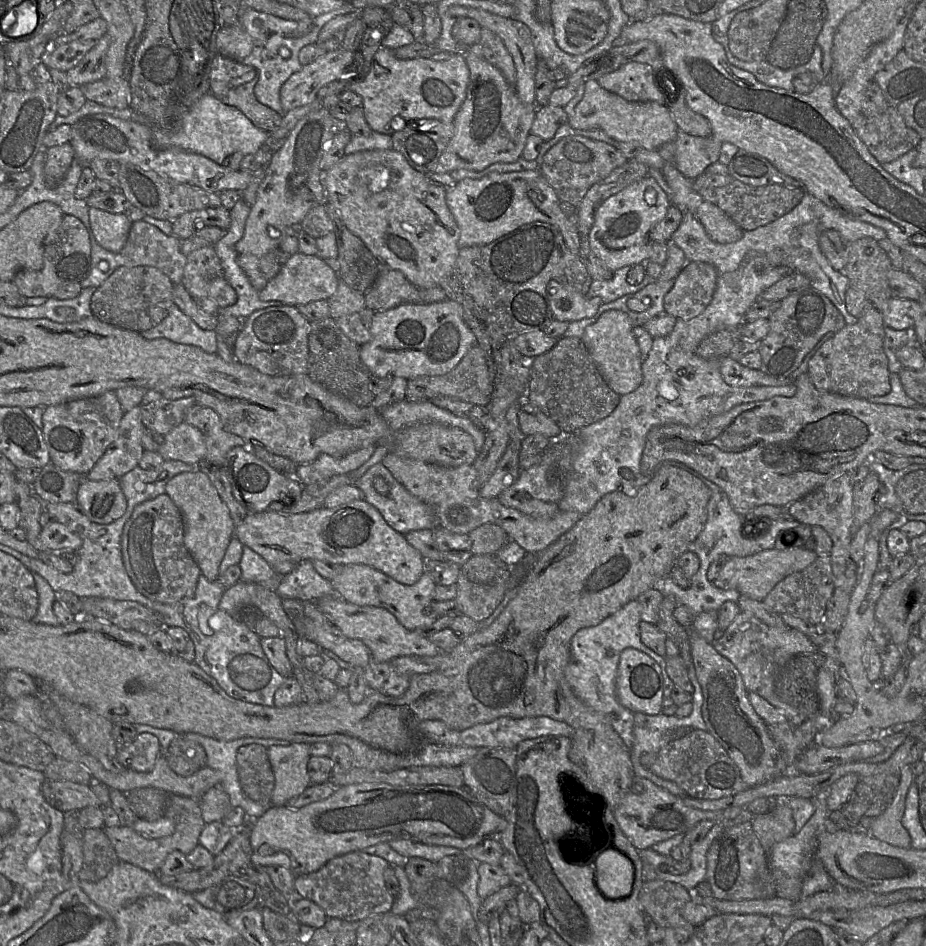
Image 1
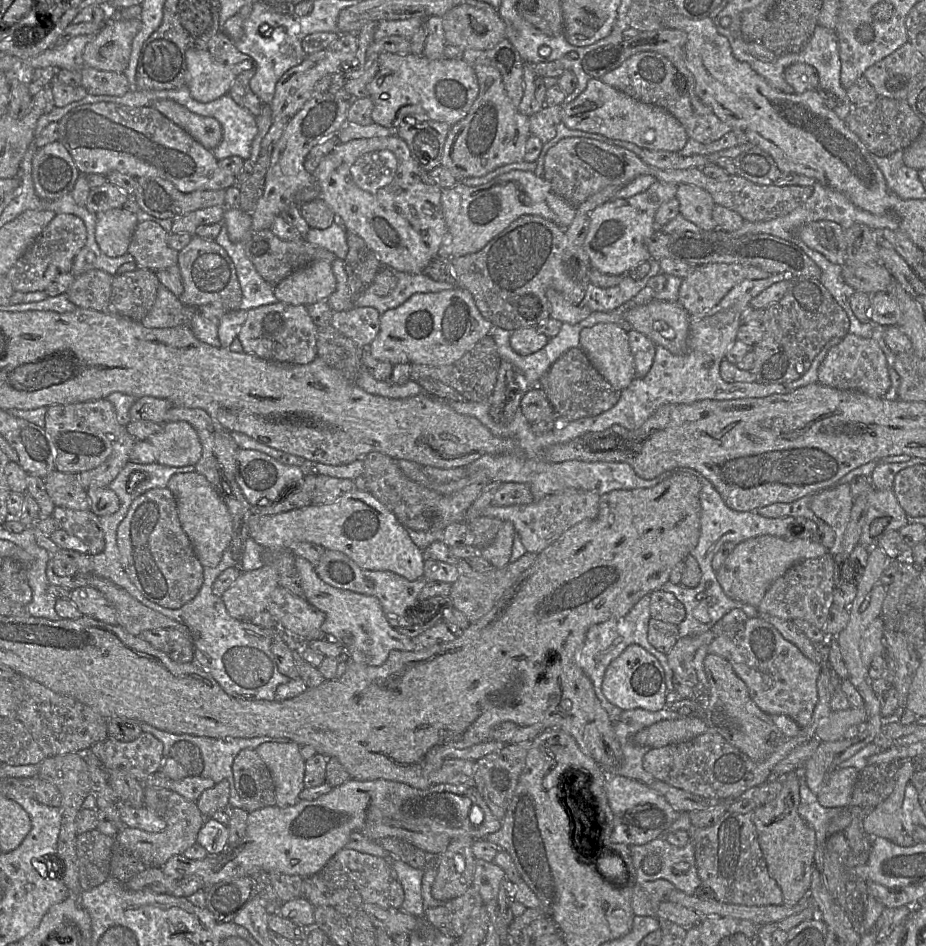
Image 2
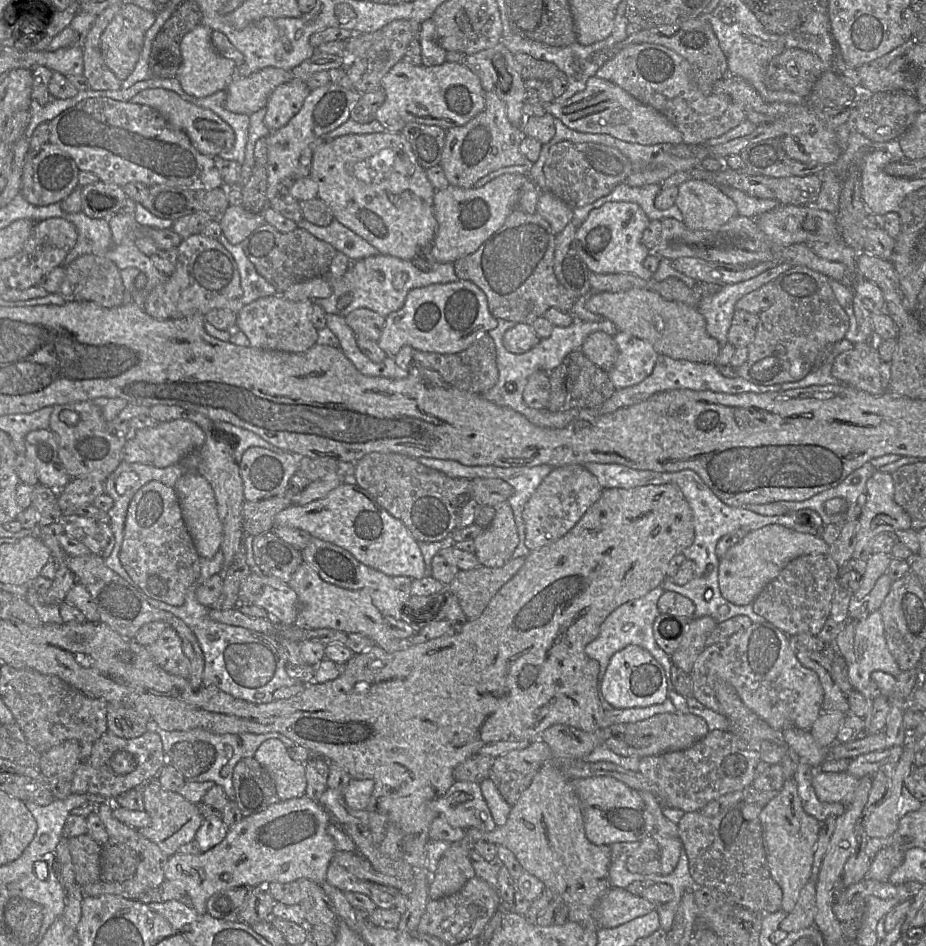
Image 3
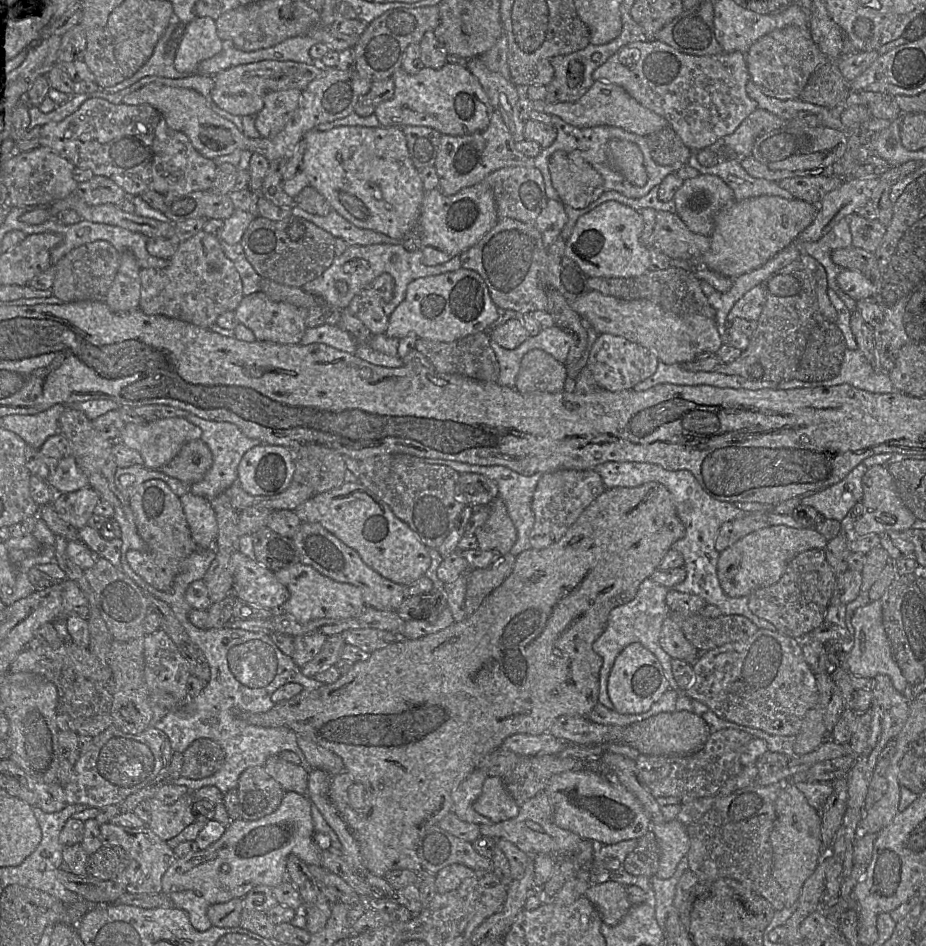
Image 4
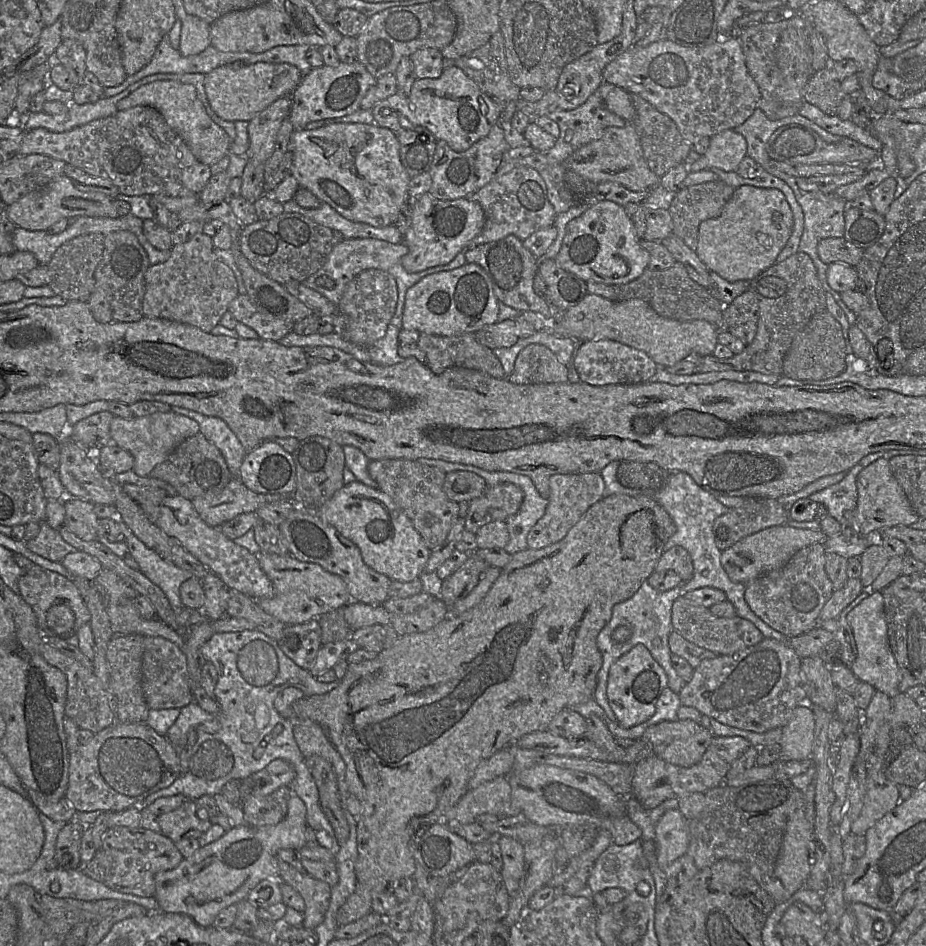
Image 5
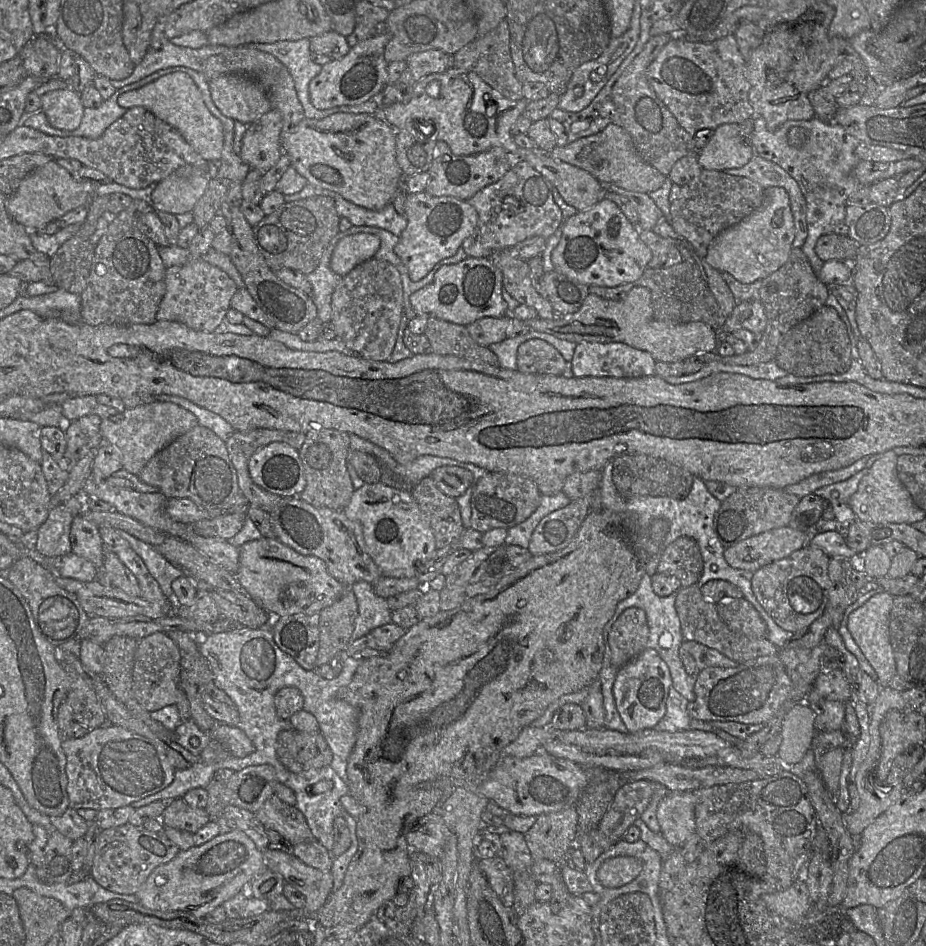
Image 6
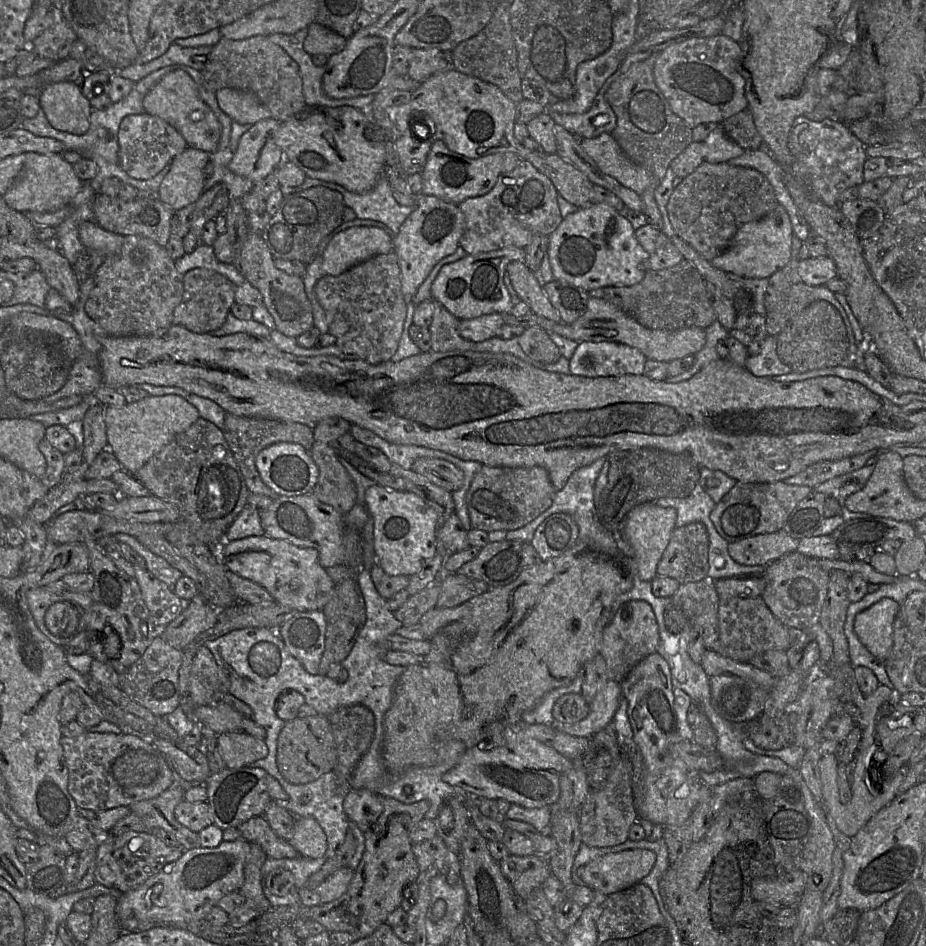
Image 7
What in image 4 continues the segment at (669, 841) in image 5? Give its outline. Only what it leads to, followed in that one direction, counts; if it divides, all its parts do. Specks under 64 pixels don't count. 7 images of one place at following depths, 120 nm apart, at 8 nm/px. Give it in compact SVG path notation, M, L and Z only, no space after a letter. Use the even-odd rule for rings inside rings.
M677 819L662 824L651 824L650 831L655 835L660 847L659 865L655 876L668 879L674 875L677 865L688 853L690 842L687 831Z

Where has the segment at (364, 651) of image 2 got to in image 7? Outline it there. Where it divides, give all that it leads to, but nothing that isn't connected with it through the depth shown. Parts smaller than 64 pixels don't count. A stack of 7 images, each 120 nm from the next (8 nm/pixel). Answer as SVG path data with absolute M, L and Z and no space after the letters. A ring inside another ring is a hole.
M266 535L250 536L220 544L218 551L227 570L265 588L274 601L298 612L322 610L331 599L335 584L319 563L318 551Z

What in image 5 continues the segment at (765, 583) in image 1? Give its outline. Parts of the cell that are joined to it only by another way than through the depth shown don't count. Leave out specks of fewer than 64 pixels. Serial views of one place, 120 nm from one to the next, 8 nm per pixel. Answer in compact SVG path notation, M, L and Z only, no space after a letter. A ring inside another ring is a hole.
M787 524L772 526L742 538L721 552L721 565L734 582L748 584L762 574L779 570L800 549L822 543L826 538L819 530L800 529Z

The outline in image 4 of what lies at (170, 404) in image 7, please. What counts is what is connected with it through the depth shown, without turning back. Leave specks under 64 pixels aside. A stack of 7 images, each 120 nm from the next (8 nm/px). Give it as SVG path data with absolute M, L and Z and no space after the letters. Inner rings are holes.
M172 417L148 421L143 424L126 423L119 440L129 448L138 451L144 459L144 466L159 469L171 461L188 442L201 439L203 431L185 418Z

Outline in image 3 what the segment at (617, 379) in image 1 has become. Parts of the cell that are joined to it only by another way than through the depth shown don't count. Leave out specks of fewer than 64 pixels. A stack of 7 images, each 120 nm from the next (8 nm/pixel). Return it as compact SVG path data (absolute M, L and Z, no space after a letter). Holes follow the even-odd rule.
M603 331L589 334L580 350L590 362L606 372L614 365L618 354L613 336Z

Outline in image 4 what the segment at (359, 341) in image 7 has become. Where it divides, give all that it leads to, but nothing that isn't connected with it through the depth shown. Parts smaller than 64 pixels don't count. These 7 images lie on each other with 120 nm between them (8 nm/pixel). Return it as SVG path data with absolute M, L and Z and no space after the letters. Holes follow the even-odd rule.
M383 273L357 294L345 310L358 318L372 335L383 335L389 322L384 308L393 298L394 286L393 277Z

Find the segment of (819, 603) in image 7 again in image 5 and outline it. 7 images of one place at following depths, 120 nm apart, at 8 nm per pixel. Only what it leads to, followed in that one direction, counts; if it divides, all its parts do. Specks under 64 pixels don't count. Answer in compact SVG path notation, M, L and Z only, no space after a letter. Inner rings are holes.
M814 543L797 551L779 570L762 574L746 584L745 600L750 609L767 625L793 638L818 626L819 614L834 592L833 585L825 570L826 550L822 543Z

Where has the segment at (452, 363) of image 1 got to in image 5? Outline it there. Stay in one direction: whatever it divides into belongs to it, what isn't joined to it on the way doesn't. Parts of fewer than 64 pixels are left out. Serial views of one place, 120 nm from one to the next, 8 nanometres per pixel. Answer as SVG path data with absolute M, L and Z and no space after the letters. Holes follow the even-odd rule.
M465 263L450 271L442 271L427 275L410 287L406 293L406 301L402 317L402 329L416 330L420 333L438 336L457 336L475 333L488 324L498 321L498 299L485 271L477 264Z

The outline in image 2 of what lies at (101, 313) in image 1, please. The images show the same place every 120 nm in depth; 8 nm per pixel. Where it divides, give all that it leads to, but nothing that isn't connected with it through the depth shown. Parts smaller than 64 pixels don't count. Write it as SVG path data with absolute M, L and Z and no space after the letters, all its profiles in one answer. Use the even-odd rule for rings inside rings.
M149 269L115 275L107 311L141 322L155 303L159 285L156 273Z

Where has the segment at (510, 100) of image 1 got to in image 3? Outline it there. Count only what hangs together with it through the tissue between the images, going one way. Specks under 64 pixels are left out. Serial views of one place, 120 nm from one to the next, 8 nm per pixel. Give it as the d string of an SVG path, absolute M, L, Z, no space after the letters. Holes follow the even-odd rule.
M485 92L484 110L463 126L446 130L444 147L441 155L440 166L444 170L449 185L460 188L473 188L474 184L482 177L498 169L532 164L521 152L520 143L524 138L521 126L512 125L506 116L505 104L493 92Z

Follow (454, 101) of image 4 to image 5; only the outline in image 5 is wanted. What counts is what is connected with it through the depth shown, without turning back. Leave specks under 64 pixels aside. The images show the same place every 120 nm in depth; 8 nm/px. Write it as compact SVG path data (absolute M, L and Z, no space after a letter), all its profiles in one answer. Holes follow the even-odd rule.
M456 65L444 68L442 74L437 78L416 78L409 94L397 91L388 98L377 102L371 111L374 123L381 127L398 133L402 129L400 118L406 117L416 127L416 131L427 134L426 139L432 135L436 140L444 140L456 152L467 150L475 142L487 136L491 128L501 121L501 105L482 91L478 84Z

